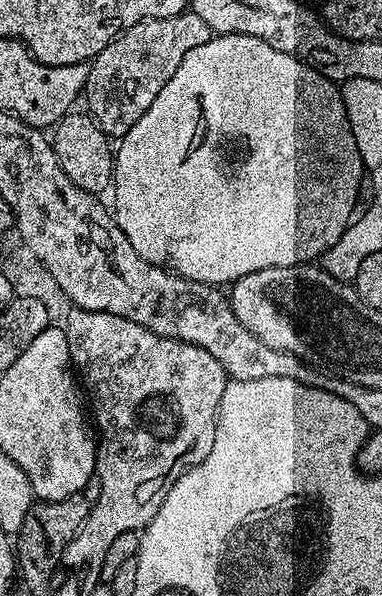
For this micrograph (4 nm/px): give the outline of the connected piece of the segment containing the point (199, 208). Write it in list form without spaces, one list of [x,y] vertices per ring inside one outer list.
[[[223,33],[209,38],[207,43],[187,51],[187,55],[175,75],[165,81],[165,86],[155,95],[155,101],[120,138],[115,149],[115,164],[111,194],[111,209],[117,218],[117,225],[127,235],[127,243],[139,251],[147,263],[159,265],[186,277],[189,281],[198,281],[214,287],[229,287],[234,281],[243,279],[243,275],[251,275],[255,271],[263,271],[271,267],[291,267],[313,263],[321,254],[335,244],[339,235],[354,220],[353,208],[357,205],[357,196],[363,185],[363,166],[361,156],[355,143],[355,135],[349,126],[345,104],[341,98],[341,90],[336,84],[304,65],[299,59],[287,55],[283,51],[275,51],[271,43],[263,43],[263,39],[255,39],[251,35],[235,35]]]

